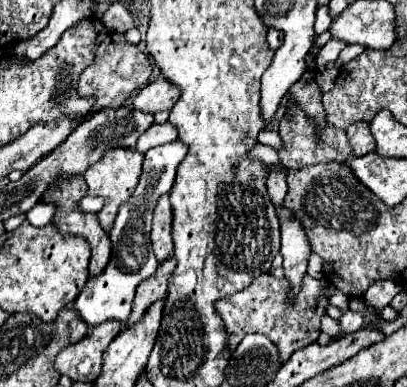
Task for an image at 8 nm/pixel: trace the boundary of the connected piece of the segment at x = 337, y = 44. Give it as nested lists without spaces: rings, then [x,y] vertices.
[[[330,39],[330,41],[320,49],[320,53],[318,53],[318,71],[324,71],[328,61],[336,61],[338,55],[340,55],[340,51],[342,51],[344,47],[346,47],[344,41],[340,41],[340,39]]]

